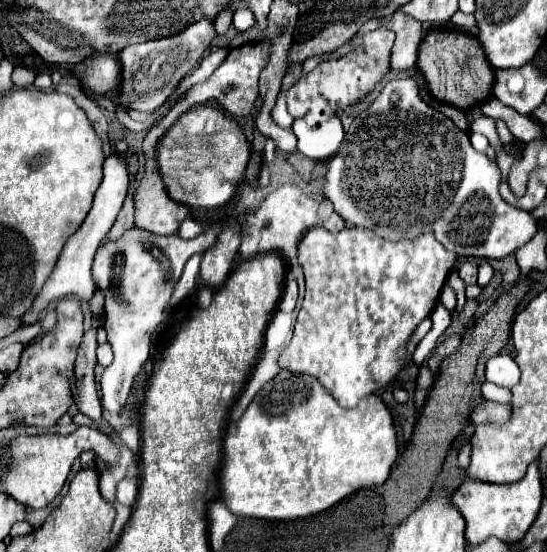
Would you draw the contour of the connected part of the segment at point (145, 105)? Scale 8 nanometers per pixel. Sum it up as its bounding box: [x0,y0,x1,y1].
[118,19,216,111]

